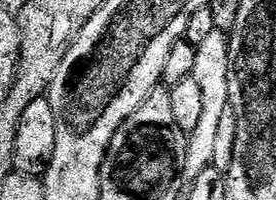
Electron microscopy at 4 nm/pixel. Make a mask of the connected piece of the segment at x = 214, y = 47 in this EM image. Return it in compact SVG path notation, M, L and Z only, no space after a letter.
M219 29L209 32L209 37L195 47L195 78L202 93L202 115L197 128L187 138L187 155L185 156L184 179L193 180L201 176L213 163L213 151L217 141L217 128L221 116L229 106L229 38Z

